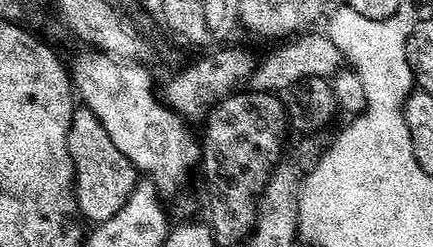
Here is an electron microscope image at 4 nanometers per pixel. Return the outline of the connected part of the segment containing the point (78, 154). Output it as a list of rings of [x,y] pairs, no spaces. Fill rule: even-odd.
[[[83,105],[77,106],[72,112],[72,124],[68,130],[68,148],[76,170],[76,201],[80,204],[81,216],[92,225],[109,221],[110,217],[114,217],[126,203],[131,191],[135,188],[138,180],[136,167],[126,157],[122,157],[122,152],[114,146],[114,141],[110,141],[110,133],[102,129],[102,121],[98,121],[98,117],[94,117],[94,113]]]

